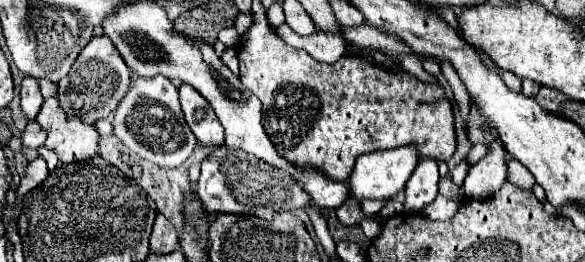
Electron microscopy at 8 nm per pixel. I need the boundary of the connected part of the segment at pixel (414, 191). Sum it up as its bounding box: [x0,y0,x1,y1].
[404,158,438,212]

